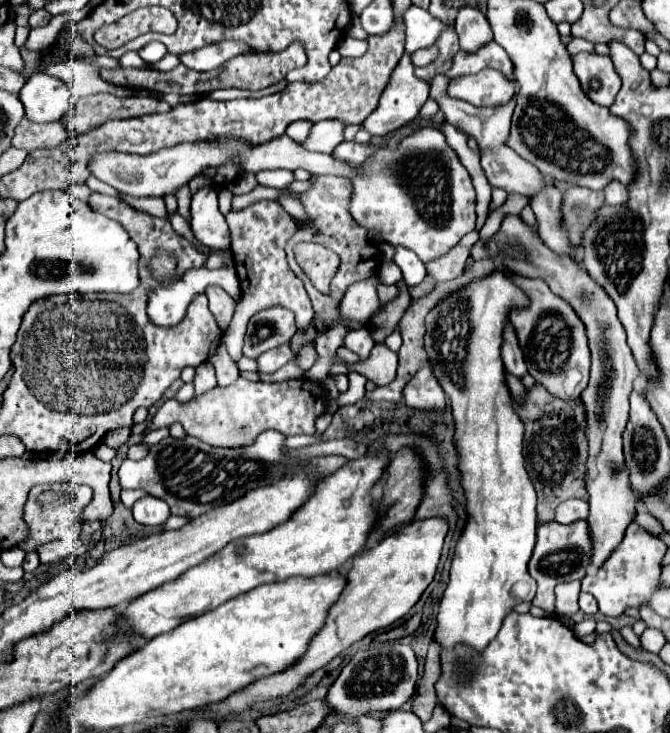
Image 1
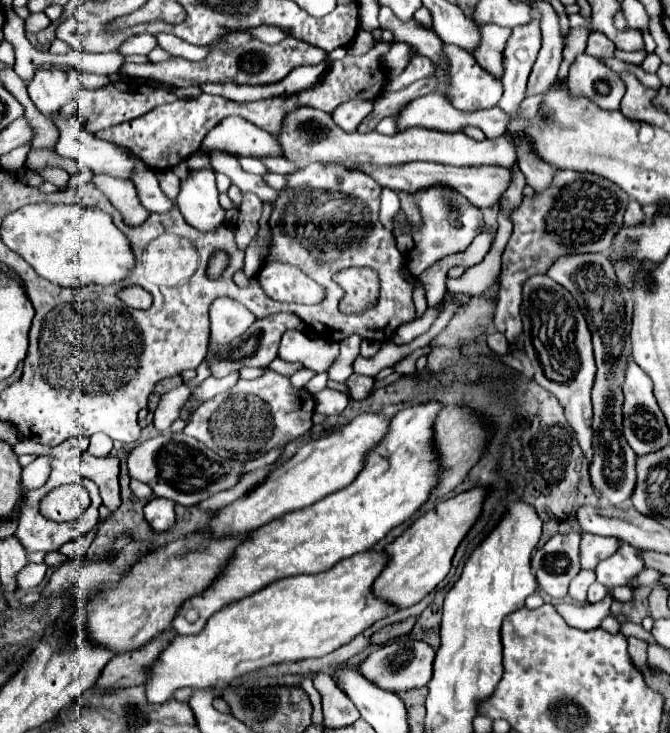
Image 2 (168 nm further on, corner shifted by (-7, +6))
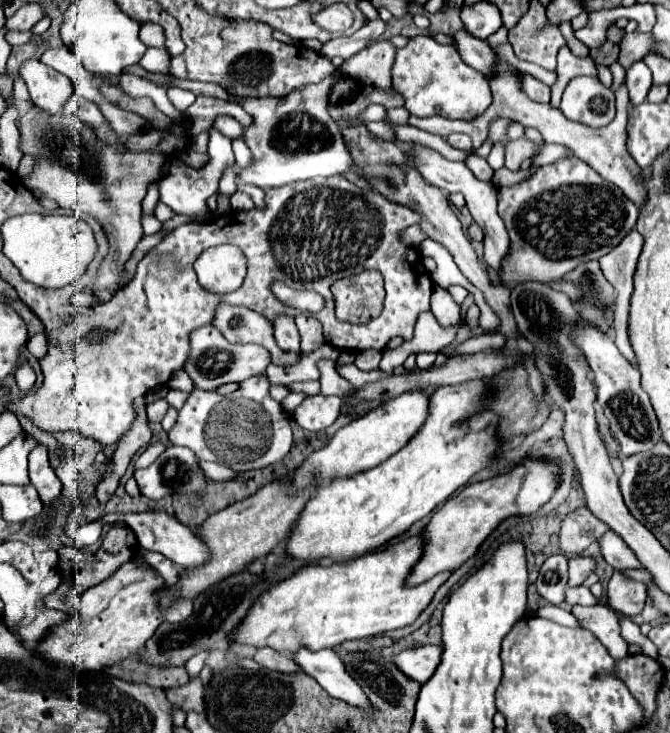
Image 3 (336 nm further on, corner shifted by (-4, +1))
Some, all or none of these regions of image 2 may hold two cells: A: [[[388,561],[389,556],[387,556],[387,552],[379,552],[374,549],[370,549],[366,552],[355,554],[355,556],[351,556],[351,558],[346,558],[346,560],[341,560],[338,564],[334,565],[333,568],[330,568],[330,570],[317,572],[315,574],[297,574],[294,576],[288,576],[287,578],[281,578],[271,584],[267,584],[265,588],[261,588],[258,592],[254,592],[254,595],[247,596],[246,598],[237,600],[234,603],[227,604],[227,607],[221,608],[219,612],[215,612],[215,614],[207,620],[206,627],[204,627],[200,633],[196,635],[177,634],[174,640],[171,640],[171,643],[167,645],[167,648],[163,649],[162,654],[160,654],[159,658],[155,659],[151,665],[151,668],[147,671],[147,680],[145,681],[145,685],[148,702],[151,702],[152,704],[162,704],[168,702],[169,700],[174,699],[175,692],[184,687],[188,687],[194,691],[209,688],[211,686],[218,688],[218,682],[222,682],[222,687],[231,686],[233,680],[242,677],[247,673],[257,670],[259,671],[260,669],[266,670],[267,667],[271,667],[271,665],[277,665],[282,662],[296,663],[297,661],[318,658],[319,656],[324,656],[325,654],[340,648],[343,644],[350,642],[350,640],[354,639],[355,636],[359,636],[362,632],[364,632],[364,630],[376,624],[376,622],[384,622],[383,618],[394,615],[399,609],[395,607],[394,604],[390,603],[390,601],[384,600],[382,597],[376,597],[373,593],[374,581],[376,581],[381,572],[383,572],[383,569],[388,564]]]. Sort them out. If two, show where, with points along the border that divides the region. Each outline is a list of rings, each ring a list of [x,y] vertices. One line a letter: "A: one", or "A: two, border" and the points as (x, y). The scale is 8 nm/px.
A: one

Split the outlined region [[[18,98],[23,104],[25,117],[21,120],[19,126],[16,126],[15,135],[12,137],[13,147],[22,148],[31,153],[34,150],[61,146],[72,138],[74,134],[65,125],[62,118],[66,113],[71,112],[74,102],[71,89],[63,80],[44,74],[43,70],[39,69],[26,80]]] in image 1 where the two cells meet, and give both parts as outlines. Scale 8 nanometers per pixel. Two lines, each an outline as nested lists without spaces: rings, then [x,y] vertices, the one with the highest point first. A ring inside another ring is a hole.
[[[41,69],[26,80],[18,98],[28,121],[38,124],[62,121],[74,104],[68,84]]]
[[[23,117],[16,126],[12,146],[31,153],[39,149],[52,149],[68,142],[74,134],[63,121],[38,124]]]

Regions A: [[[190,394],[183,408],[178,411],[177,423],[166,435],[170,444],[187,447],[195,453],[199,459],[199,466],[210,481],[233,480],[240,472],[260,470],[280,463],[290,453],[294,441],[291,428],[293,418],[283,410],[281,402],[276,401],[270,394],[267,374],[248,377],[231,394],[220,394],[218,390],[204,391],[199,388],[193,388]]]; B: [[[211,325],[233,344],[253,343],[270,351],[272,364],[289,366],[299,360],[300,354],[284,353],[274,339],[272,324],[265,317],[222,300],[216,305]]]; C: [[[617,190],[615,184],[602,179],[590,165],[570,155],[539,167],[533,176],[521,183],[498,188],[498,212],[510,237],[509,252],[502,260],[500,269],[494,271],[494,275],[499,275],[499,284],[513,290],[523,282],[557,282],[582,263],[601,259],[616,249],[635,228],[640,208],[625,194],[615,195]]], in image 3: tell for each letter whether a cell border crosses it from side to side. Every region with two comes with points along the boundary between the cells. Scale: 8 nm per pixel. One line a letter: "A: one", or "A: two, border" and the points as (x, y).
A: two, border (199, 460), (214, 461), (239, 472)
B: one
C: one

